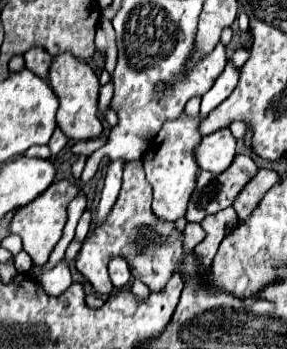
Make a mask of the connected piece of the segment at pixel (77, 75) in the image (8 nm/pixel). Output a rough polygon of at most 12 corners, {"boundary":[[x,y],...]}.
{"boundary":[[61,53],[47,83],[59,129],[73,141],[99,137],[99,79]]}

